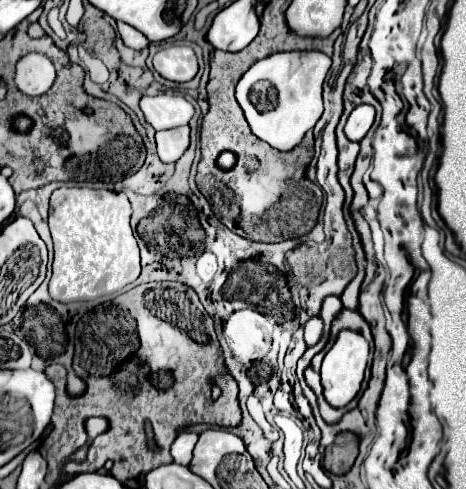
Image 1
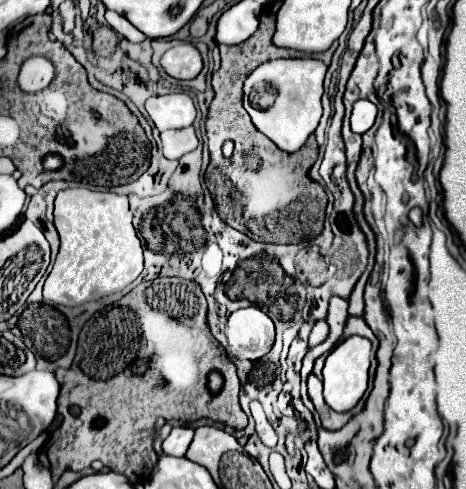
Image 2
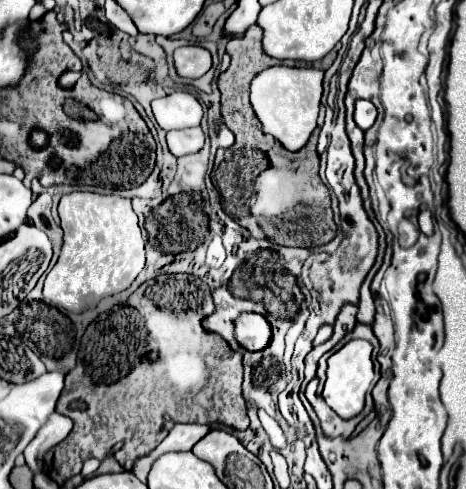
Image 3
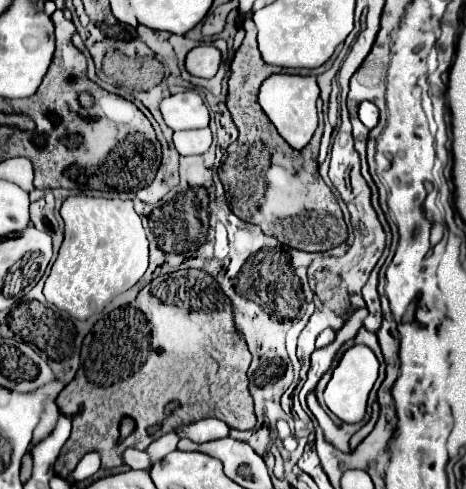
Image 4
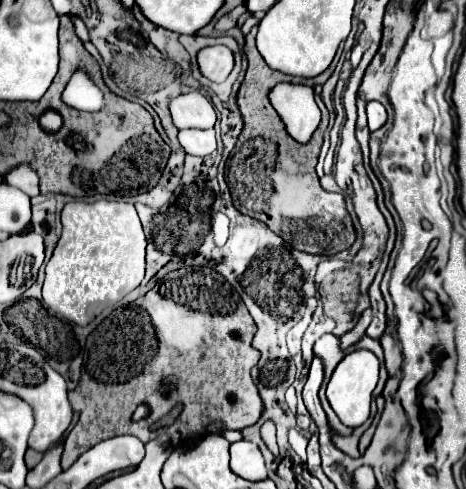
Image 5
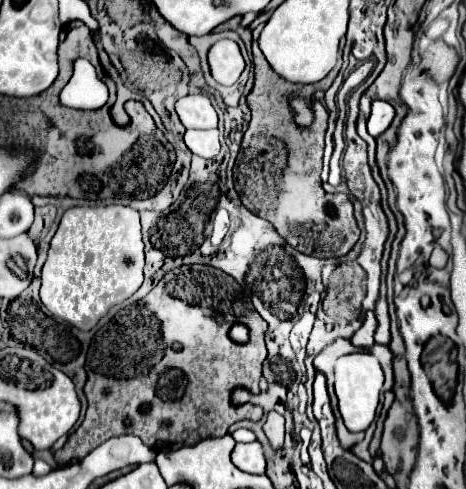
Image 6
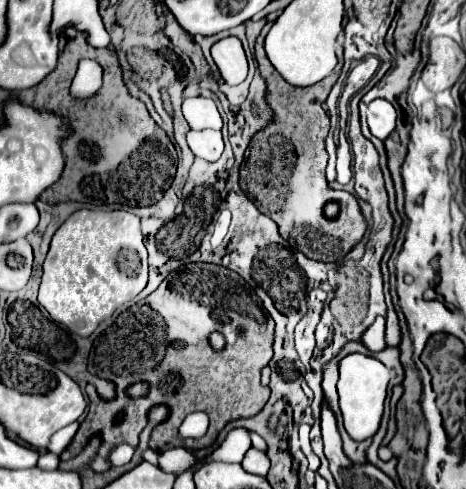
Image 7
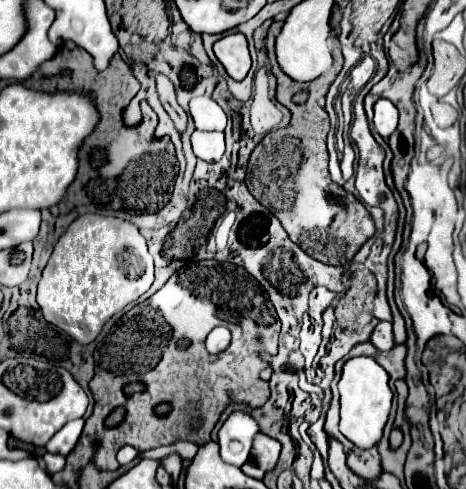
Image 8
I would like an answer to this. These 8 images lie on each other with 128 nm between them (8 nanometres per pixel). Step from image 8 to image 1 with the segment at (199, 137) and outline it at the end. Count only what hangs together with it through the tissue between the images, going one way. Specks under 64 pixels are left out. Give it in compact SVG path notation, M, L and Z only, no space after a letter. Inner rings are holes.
M190 126L156 132L156 148L162 162L176 162L190 144Z

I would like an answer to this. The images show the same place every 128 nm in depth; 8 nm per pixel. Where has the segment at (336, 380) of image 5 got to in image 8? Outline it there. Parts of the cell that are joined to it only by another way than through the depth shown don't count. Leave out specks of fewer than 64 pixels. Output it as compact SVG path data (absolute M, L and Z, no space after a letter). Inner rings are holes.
M358 356L346 360L342 368L342 378L338 382L340 390L340 432L358 448L372 448L382 438L384 424L392 406L392 390L388 386L388 374L376 360L368 356Z

